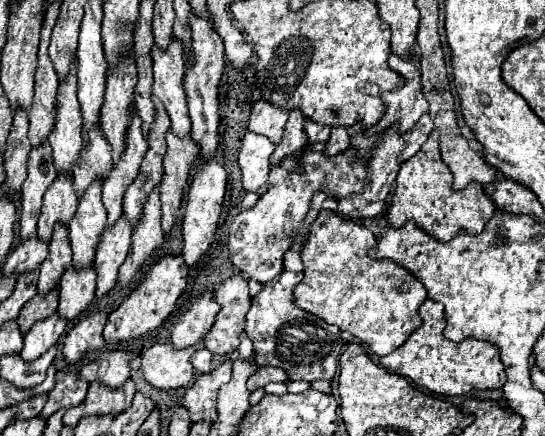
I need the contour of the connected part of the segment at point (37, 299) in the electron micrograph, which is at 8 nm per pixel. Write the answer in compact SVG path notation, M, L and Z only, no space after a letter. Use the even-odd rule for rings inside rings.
M58 288L50 290L48 294L36 294L32 300L28 300L28 304L24 304L24 308L20 310L20 316L16 318L20 324L22 334L28 332L28 328L32 328L34 322L50 316L52 312L56 312L58 308Z

